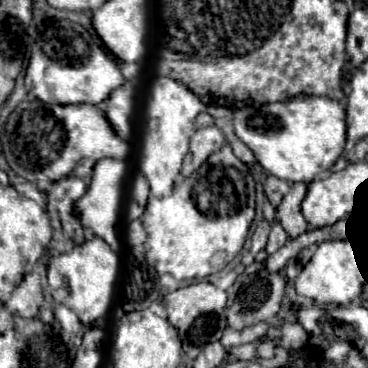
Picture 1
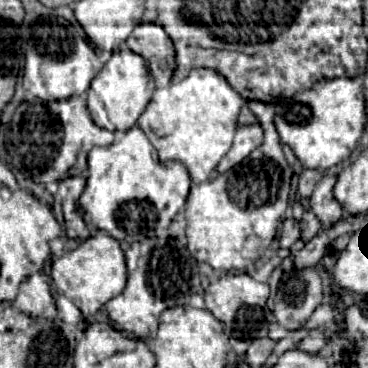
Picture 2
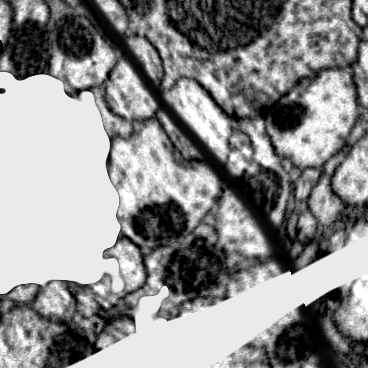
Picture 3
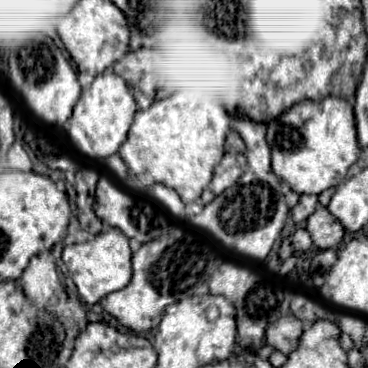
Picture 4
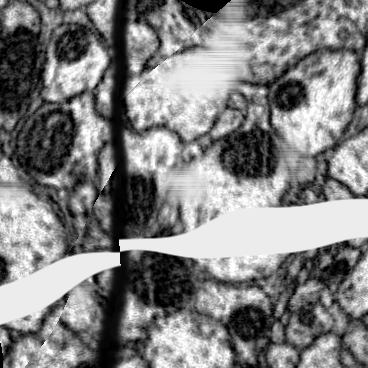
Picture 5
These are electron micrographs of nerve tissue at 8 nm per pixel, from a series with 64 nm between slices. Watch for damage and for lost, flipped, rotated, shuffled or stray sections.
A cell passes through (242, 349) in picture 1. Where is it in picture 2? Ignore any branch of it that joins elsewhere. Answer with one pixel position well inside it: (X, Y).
(315, 340)

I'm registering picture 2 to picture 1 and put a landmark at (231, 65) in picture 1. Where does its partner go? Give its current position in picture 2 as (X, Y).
(259, 54)

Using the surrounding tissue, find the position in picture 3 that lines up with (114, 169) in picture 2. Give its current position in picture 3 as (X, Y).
(134, 164)

